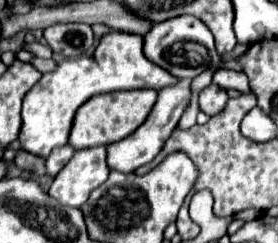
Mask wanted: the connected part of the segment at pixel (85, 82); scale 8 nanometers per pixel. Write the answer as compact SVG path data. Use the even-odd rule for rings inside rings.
M108 32L100 38L100 44L96 46L92 58L58 62L56 68L52 72L46 72L38 80L38 84L24 96L22 130L20 130L22 150L46 158L56 146L64 146L68 142L76 110L90 96L138 88L162 90L164 86L172 86L176 82L178 78L170 76L170 72L146 60L142 52L142 36L128 32Z

